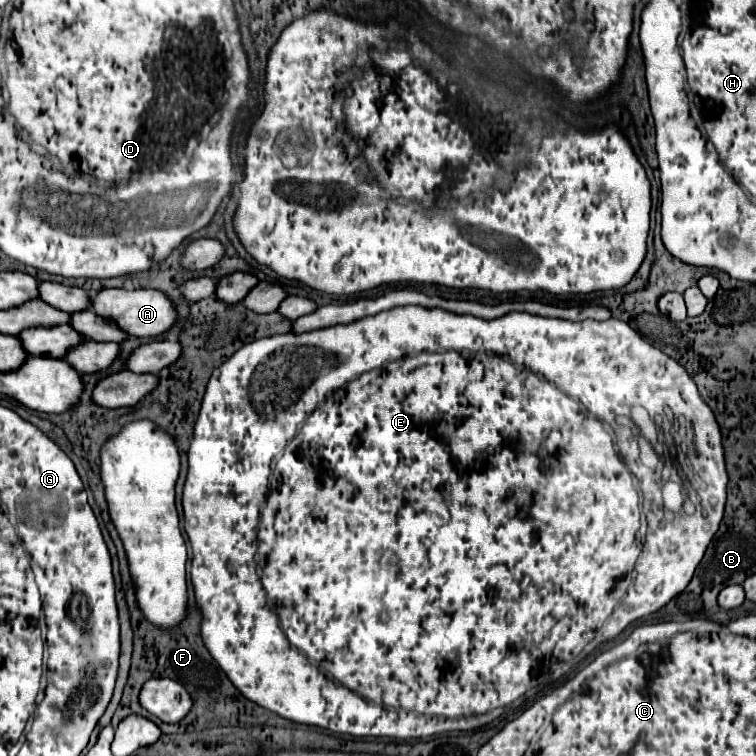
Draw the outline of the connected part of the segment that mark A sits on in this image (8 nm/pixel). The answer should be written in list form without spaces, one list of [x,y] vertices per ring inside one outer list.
[[[100,289],[96,295],[90,295],[90,307],[94,313],[114,321],[124,333],[134,337],[160,335],[176,321],[176,311],[170,299],[152,289]]]

